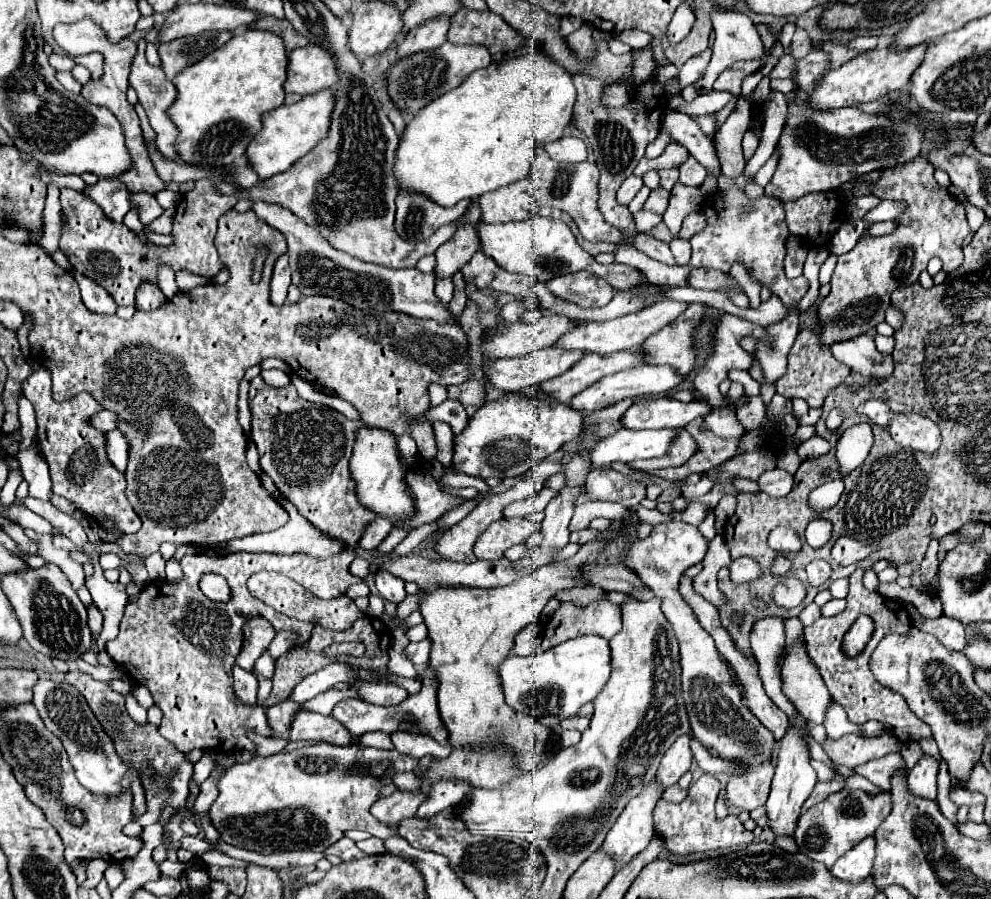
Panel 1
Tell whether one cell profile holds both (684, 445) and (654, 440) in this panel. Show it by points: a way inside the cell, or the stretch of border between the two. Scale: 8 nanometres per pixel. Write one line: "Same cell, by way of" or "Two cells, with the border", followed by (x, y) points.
Two cells, with the border (628, 464), (628, 462), (635, 462), (636, 460), (659, 458), (666, 455), (669, 449), (671, 449), (671, 445), (674, 445), (680, 428)

